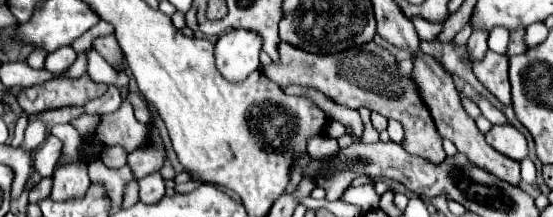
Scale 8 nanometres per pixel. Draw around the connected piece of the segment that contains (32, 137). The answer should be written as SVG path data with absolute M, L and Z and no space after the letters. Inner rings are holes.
M34 119L34 121L30 121L28 127L26 127L26 137L24 137L22 147L28 149L28 151L34 151L40 143L46 141L46 137L48 137L48 133L46 133L46 123L40 121L40 119Z

